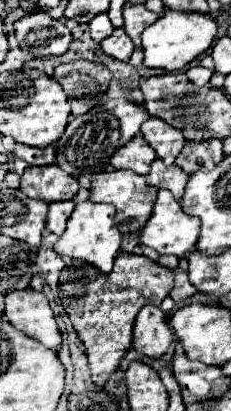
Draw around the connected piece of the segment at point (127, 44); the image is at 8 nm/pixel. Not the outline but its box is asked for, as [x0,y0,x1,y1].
[100,29,134,61]

